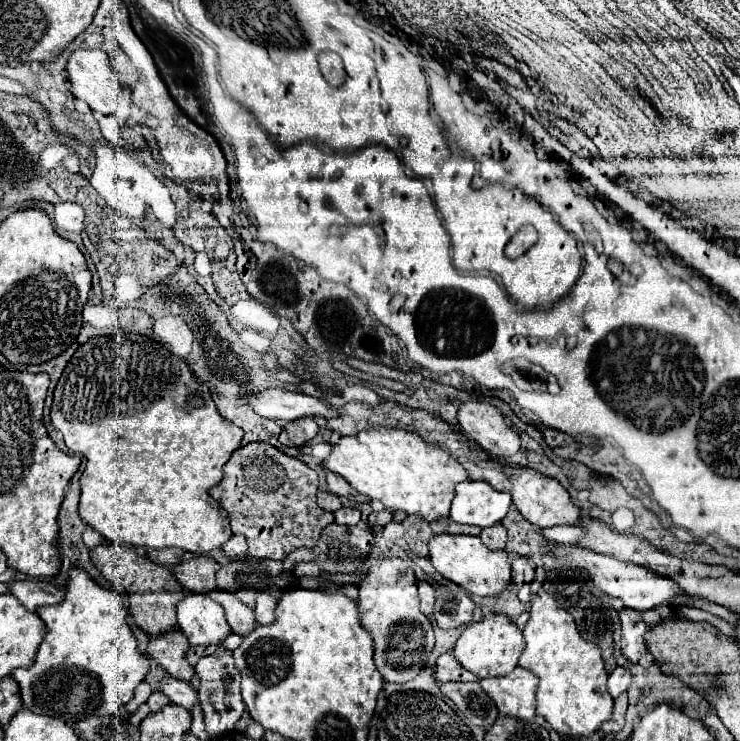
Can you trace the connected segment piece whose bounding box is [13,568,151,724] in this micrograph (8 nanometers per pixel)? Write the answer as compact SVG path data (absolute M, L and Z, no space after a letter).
M79 568L71 570L71 580L65 590L65 600L61 604L37 610L47 626L47 634L39 646L33 668L19 668L17 672L13 672L13 678L21 688L25 708L35 714L61 718L67 724L73 724L79 718L91 714L107 716L125 706L133 698L137 684L143 682L143 678L147 676L151 662L149 658L143 658L137 648L137 640L127 624L127 608L119 594L101 588L87 576L87 572Z

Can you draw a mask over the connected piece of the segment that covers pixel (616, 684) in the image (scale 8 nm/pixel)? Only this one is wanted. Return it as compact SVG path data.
M617 666L611 674L609 674L609 694L613 696L613 698L617 698L621 692L625 692L627 688L629 688L629 684L631 684L631 672L627 670L627 668L621 668L621 666Z

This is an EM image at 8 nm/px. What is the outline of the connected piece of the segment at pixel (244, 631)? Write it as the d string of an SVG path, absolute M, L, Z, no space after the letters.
M213 590L207 596L211 596L211 600L219 602L225 608L225 618L231 624L231 628L233 628L235 634L247 636L249 632L253 632L257 628L257 618L255 618L253 608L249 608L247 604L243 604L241 600L237 600L235 594Z

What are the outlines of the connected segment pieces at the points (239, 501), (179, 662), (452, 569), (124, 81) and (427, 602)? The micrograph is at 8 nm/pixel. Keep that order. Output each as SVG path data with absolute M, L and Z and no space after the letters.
M265 442L237 448L223 466L223 480L209 494L227 510L233 534L247 538L247 554L253 558L283 560L295 548L313 548L321 530L333 522L333 514L315 502L317 474L305 462Z
M171 630L167 634L161 634L149 642L147 654L165 668L167 674L171 674L177 680L191 682L195 676L193 666L187 662L185 652L189 650L189 640L183 636L181 630Z
M437 534L429 540L429 560L441 576L463 586L469 594L495 596L511 584L511 564L505 550L489 550L479 536Z
M75 50L67 62L67 74L69 74L69 82L75 98L85 100L93 112L117 116L117 112L127 112L131 108L132 89L139 82L139 76L130 58L131 68L123 74L113 72L109 63L107 54L103 50Z
M419 582L419 598L421 598L421 612L425 616L431 616L433 604L435 604L435 590L429 582Z

